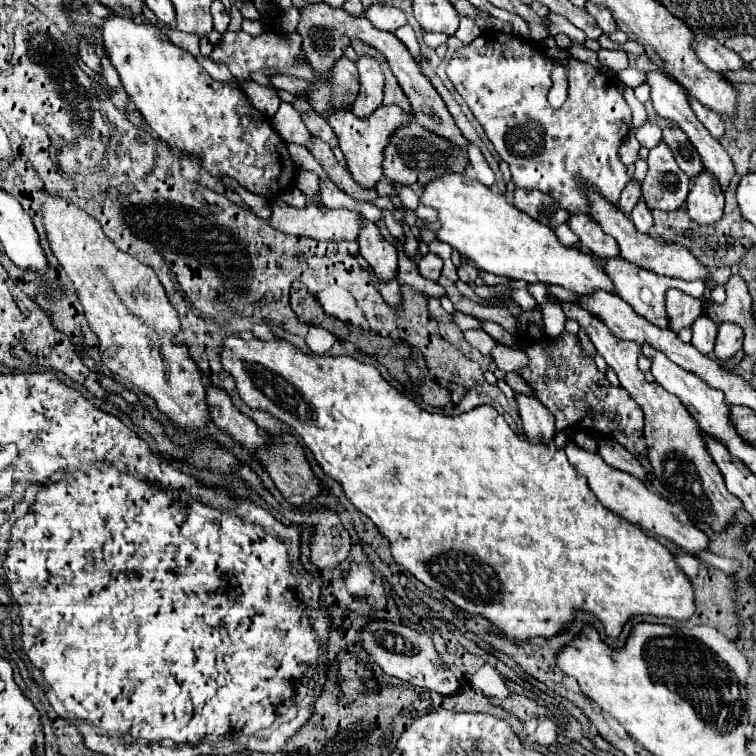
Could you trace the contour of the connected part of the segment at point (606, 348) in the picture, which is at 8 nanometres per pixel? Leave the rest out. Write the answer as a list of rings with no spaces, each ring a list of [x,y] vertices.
[[[560,302],[560,306],[562,306],[566,318],[576,320],[580,324],[580,328],[586,330],[586,334],[590,336],[598,354],[616,372],[620,386],[642,408],[644,440],[648,446],[646,456],[652,464],[656,478],[664,484],[664,488],[668,488],[674,494],[676,502],[686,510],[686,514],[690,518],[700,518],[700,522],[708,524],[714,534],[720,534],[726,526],[732,524],[736,512],[740,510],[740,500],[736,500],[736,496],[732,496],[726,490],[724,478],[720,476],[720,470],[716,468],[714,460],[710,458],[708,450],[704,448],[702,432],[696,426],[696,422],[692,420],[692,416],[688,416],[688,410],[682,406],[678,396],[666,392],[660,384],[648,382],[644,378],[644,374],[638,370],[638,364],[636,364],[638,356],[640,356],[640,346],[636,342],[626,342],[626,340],[612,336],[612,332],[608,332],[608,328],[604,324],[600,324],[600,320],[596,320],[590,312],[584,312],[582,308],[578,308],[572,302]]]

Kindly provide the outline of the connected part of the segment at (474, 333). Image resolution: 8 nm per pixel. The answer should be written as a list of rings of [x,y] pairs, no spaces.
[[[466,330],[464,338],[472,348],[476,348],[484,356],[490,356],[492,350],[498,346],[498,342],[490,334],[486,334],[484,330]]]

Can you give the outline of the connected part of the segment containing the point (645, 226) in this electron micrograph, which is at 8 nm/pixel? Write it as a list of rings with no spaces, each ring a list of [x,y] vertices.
[[[640,200],[640,202],[636,204],[636,208],[632,210],[630,220],[634,222],[634,226],[636,226],[640,232],[648,232],[648,230],[654,226],[654,218],[652,218],[648,206],[646,206],[642,200]]]

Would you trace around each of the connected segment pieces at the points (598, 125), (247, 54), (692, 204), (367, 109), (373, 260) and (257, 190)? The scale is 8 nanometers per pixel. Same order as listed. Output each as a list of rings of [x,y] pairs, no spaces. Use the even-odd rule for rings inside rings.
[[[486,32],[472,44],[462,46],[454,52],[446,74],[476,120],[482,124],[500,158],[510,166],[516,188],[540,190],[544,194],[550,194],[550,198],[554,198],[568,214],[592,216],[592,204],[588,198],[588,192],[592,188],[596,188],[596,192],[606,202],[616,206],[622,190],[630,182],[626,166],[618,156],[620,144],[632,128],[630,108],[618,92],[616,84],[604,72],[580,60],[570,62],[570,98],[560,108],[552,108],[546,98],[548,90],[552,88],[552,64],[554,60],[550,60],[542,48],[524,42],[514,34]]]
[[[240,30],[240,32],[224,32],[222,40],[214,46],[214,52],[208,58],[212,62],[216,62],[216,64],[226,64],[226,68],[240,82],[248,82],[252,72],[256,72],[256,70],[262,72],[262,70],[268,68],[268,70],[276,70],[278,74],[296,76],[296,78],[302,78],[302,80],[314,84],[316,82],[316,74],[312,72],[310,64],[300,58],[300,52],[302,52],[302,40],[300,40],[298,32],[286,34],[286,36],[282,36],[282,34],[278,36],[274,32],[266,32],[262,36],[252,38],[250,34]]]
[[[702,172],[692,180],[686,210],[698,226],[714,226],[722,218],[724,194],[710,172]]]
[[[362,56],[356,62],[360,72],[360,94],[352,104],[352,112],[358,118],[368,118],[378,106],[382,106],[384,74],[374,58]]]
[[[360,218],[360,234],[358,234],[360,254],[374,268],[380,280],[392,280],[398,268],[398,254],[392,244],[388,244],[374,222]]]
[[[110,14],[102,24],[102,40],[104,50],[112,66],[116,68],[122,86],[128,94],[128,98],[134,102],[150,130],[164,140],[170,148],[184,150],[188,154],[194,154],[202,158],[202,166],[212,176],[230,176],[238,180],[240,186],[248,188],[254,194],[270,196],[280,194],[284,188],[288,188],[294,182],[294,162],[290,160],[288,148],[284,142],[280,142],[280,136],[272,130],[270,118],[266,118],[262,112],[258,112],[248,96],[232,82],[222,84],[210,78],[210,74],[200,68],[196,58],[174,46],[166,34],[162,34],[152,24],[136,24],[130,18],[124,18],[120,14]]]

